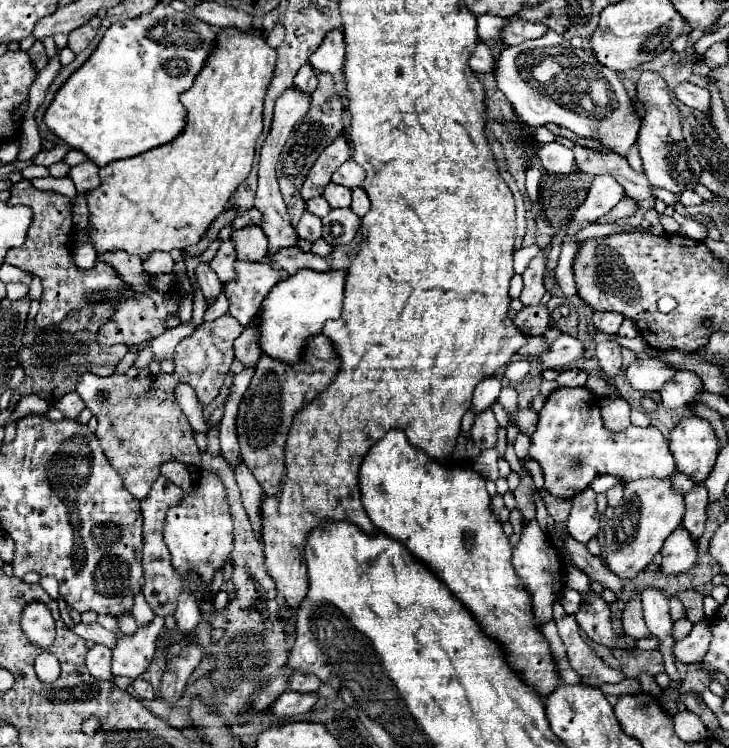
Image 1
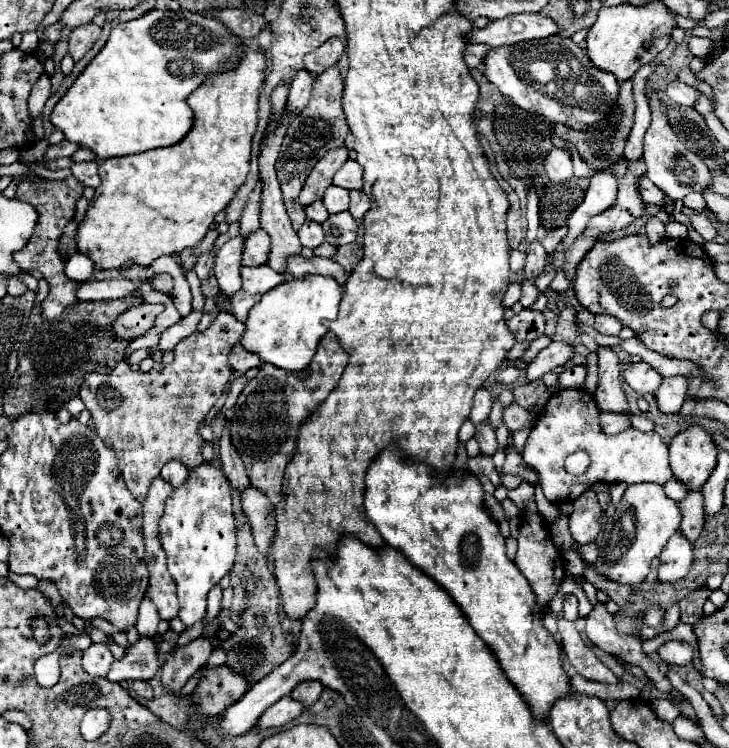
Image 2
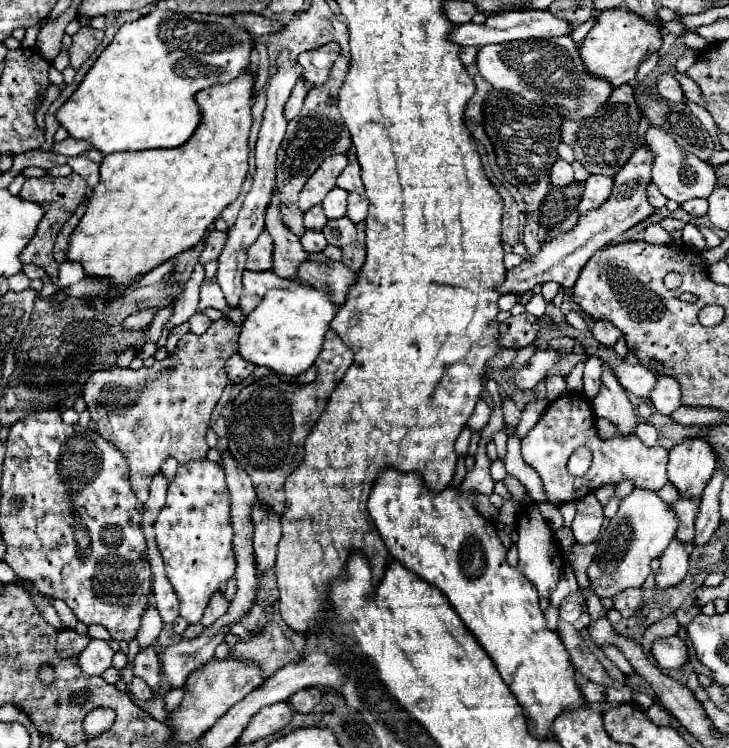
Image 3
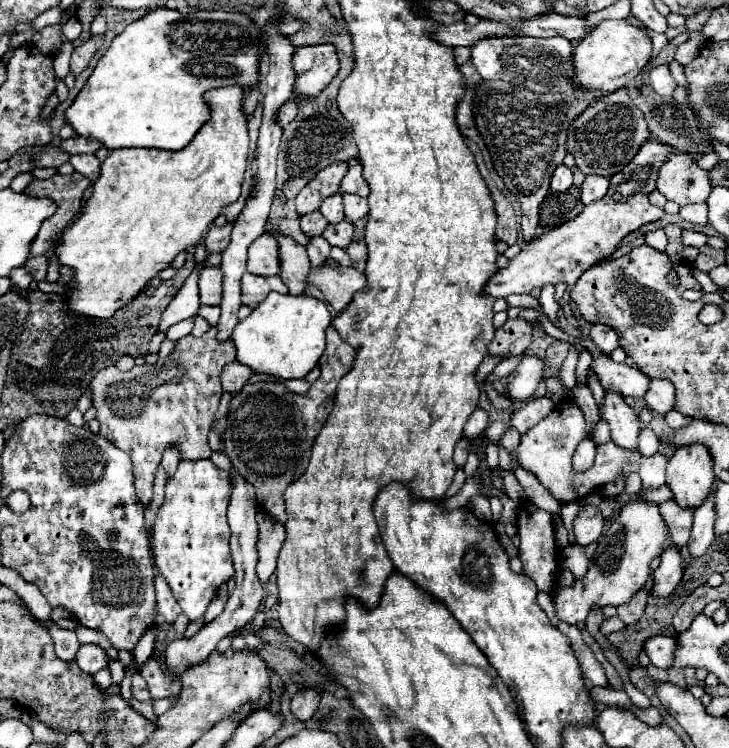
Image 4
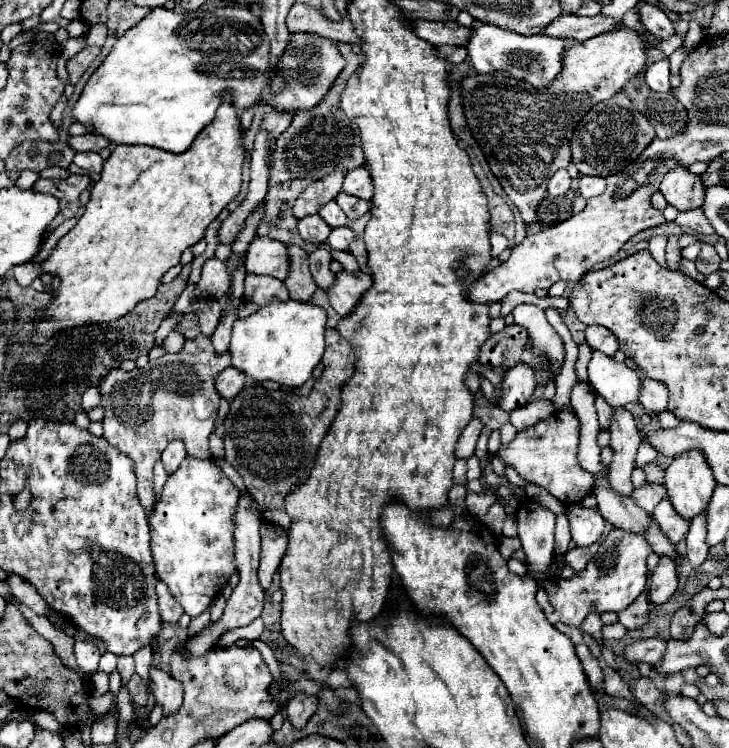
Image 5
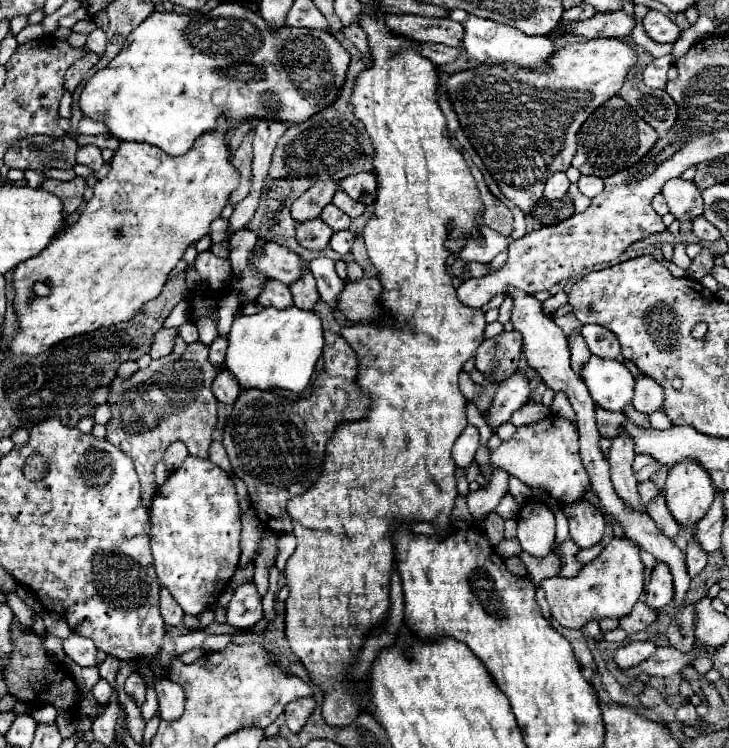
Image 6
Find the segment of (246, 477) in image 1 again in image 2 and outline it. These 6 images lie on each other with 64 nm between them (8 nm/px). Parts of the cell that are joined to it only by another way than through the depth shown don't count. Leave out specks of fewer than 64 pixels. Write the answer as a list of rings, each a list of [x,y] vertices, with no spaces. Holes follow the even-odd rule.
[[[254,486],[244,490],[242,510],[248,516],[248,522],[252,526],[254,542],[258,544],[258,550],[264,556],[270,556],[272,536],[276,534],[276,520],[272,520],[272,508],[274,506],[270,504],[270,500]]]

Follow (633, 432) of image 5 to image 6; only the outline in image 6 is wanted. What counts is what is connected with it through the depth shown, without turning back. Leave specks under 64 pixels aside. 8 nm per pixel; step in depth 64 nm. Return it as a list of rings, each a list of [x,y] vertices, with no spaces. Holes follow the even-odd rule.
[[[618,436],[612,442],[610,456],[608,456],[610,478],[612,478],[612,484],[614,484],[614,490],[622,500],[626,500],[628,508],[636,508],[640,512],[646,512],[646,506],[640,500],[640,494],[638,494],[638,488],[636,488],[638,482],[636,482],[634,472],[632,472],[632,460],[634,460],[632,438]]]

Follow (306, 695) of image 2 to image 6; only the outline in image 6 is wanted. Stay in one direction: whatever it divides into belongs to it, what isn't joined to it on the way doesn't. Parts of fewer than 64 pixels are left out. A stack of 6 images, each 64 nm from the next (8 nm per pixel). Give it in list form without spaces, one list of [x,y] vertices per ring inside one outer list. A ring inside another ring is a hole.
[[[298,698],[286,706],[284,716],[286,716],[286,726],[290,728],[290,732],[302,730],[308,716],[314,712],[314,706],[316,706],[314,698]]]

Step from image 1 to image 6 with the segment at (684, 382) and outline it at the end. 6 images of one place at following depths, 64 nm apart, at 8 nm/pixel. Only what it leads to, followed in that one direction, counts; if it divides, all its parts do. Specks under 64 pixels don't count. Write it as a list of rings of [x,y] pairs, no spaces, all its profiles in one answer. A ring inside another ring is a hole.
[[[638,376],[634,396],[632,396],[632,406],[638,412],[650,414],[660,410],[662,402],[664,402],[664,388],[660,388],[660,384],[656,384],[648,376]]]

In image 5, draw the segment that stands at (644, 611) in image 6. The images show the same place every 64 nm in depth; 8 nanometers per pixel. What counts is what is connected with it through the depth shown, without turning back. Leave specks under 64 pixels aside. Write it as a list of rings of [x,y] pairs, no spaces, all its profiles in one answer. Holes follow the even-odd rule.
[[[644,592],[644,594],[640,594],[640,596],[636,598],[636,602],[632,602],[632,604],[628,606],[628,610],[624,610],[624,612],[618,614],[618,622],[620,622],[626,630],[636,630],[636,628],[640,628],[642,624],[648,622],[648,614],[650,614],[650,608],[648,608],[648,606],[650,606],[650,604],[648,604],[648,596],[646,596],[646,592]]]

